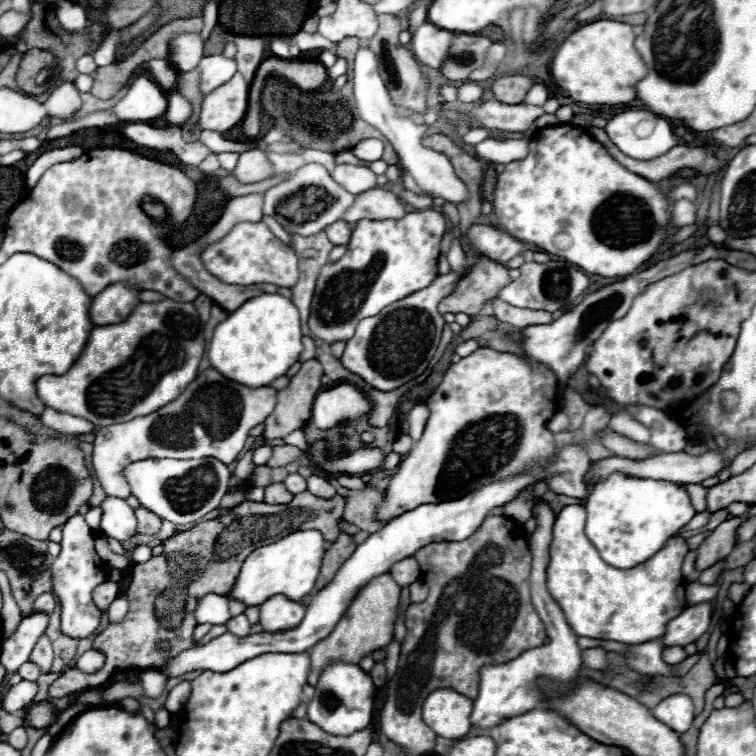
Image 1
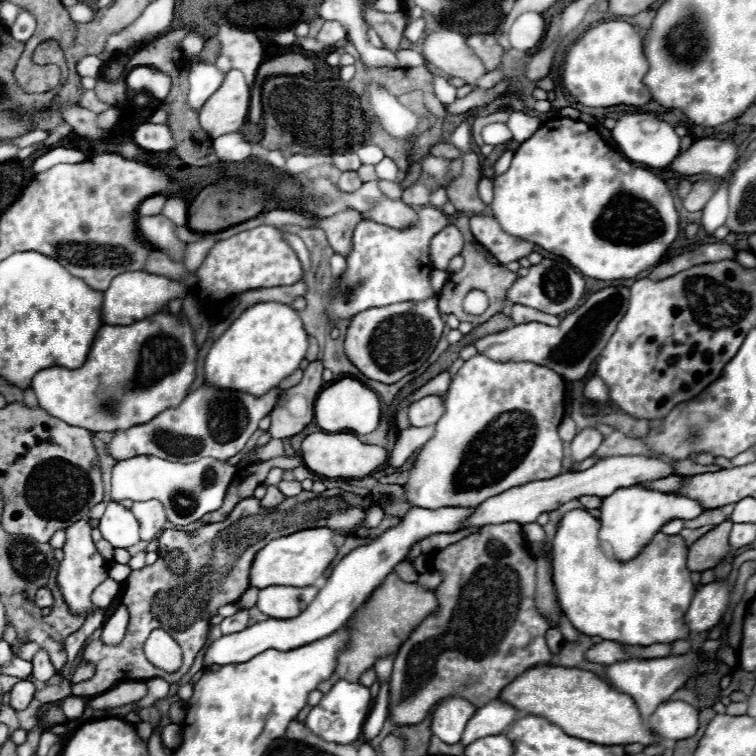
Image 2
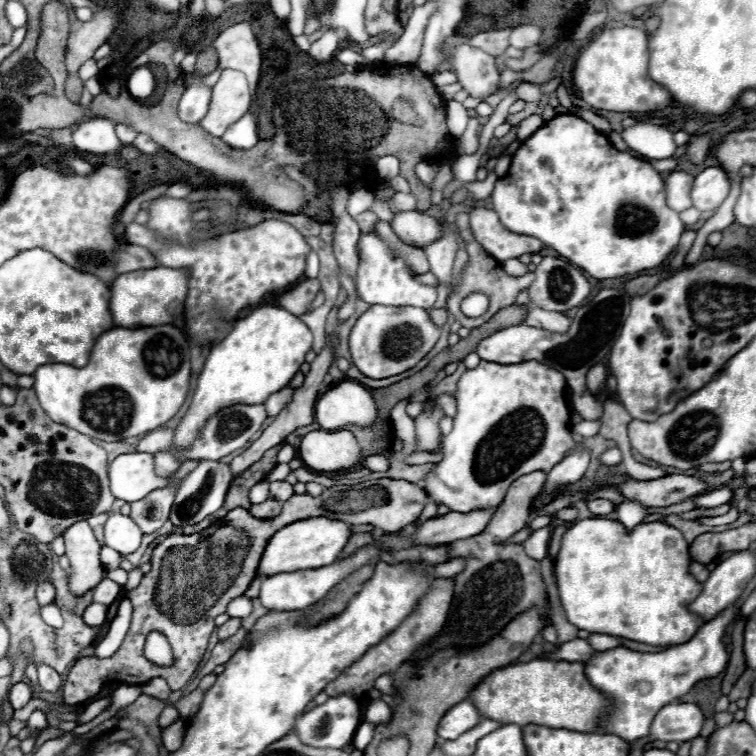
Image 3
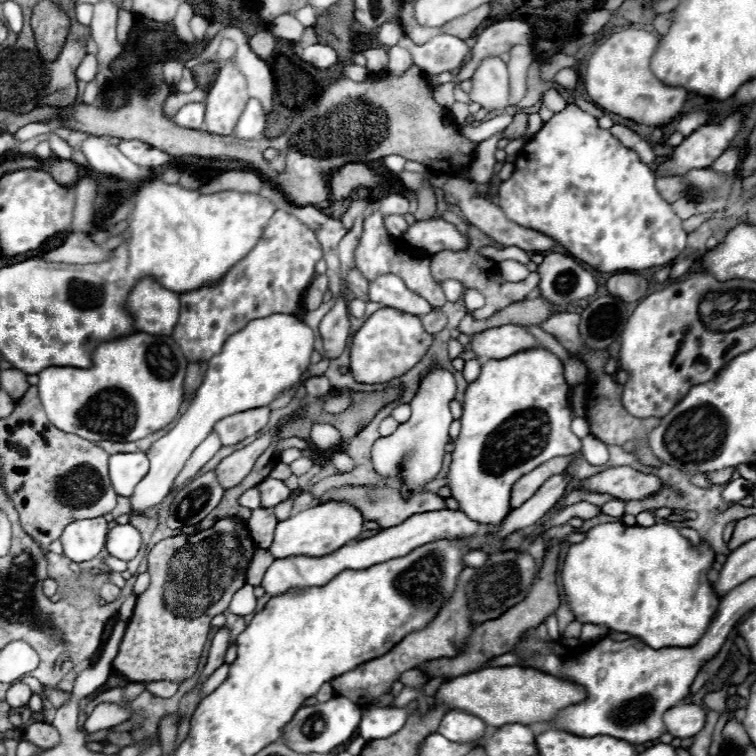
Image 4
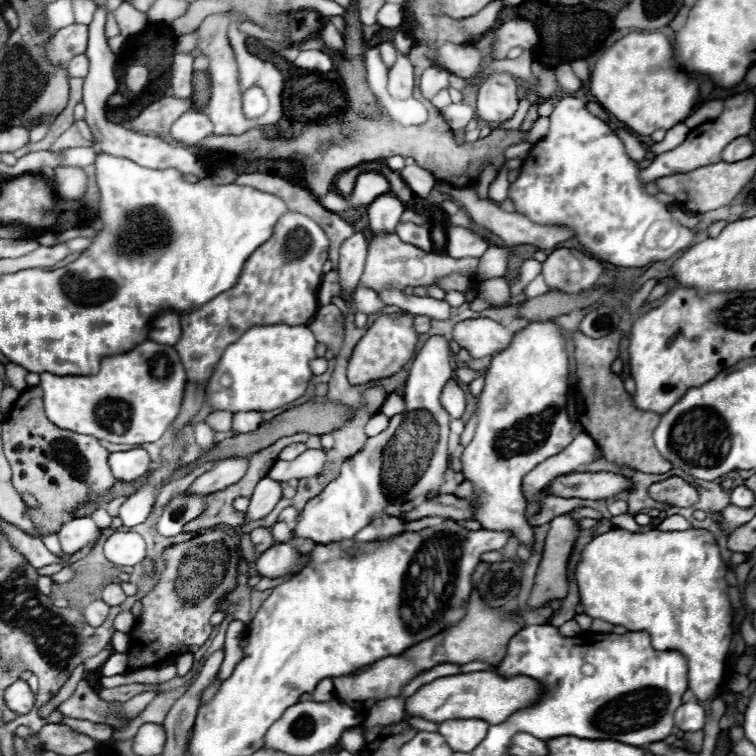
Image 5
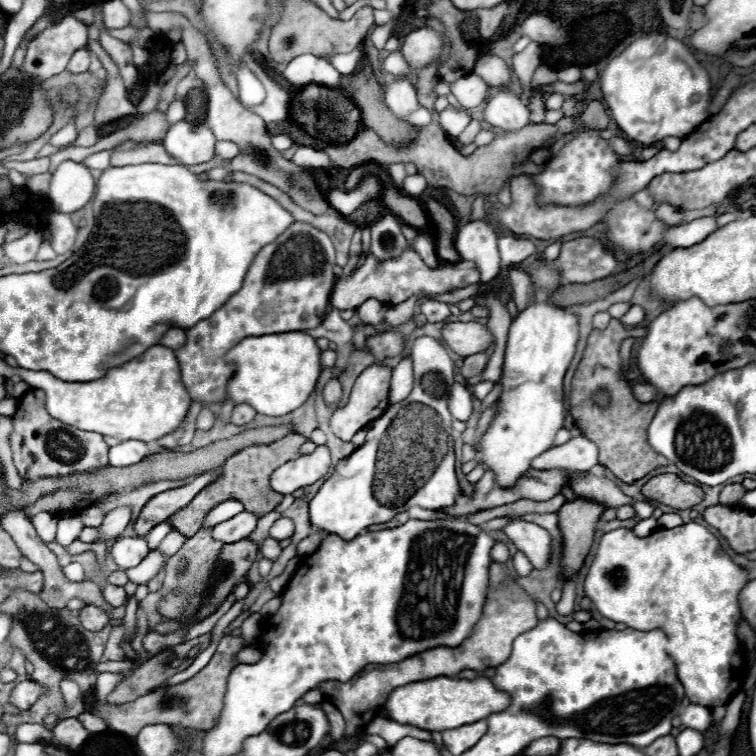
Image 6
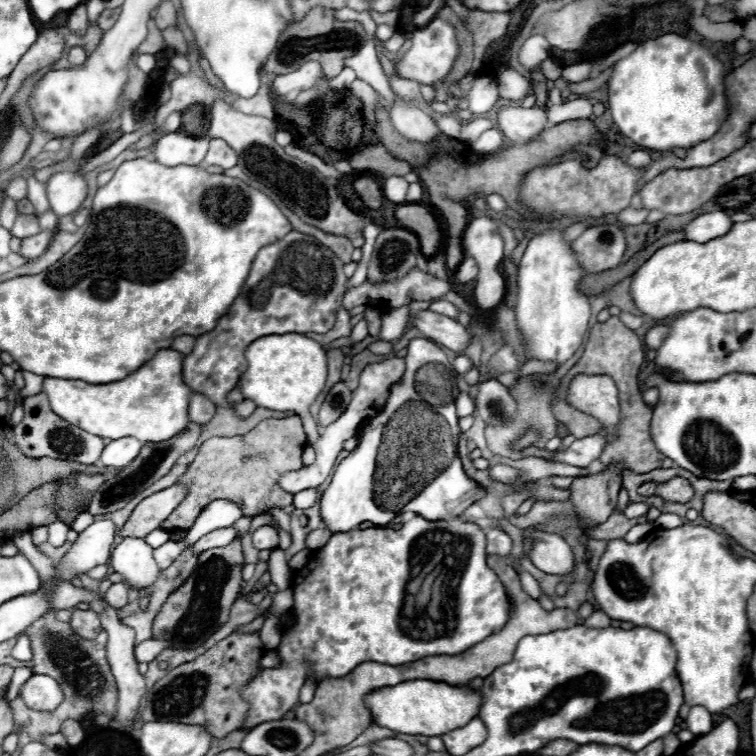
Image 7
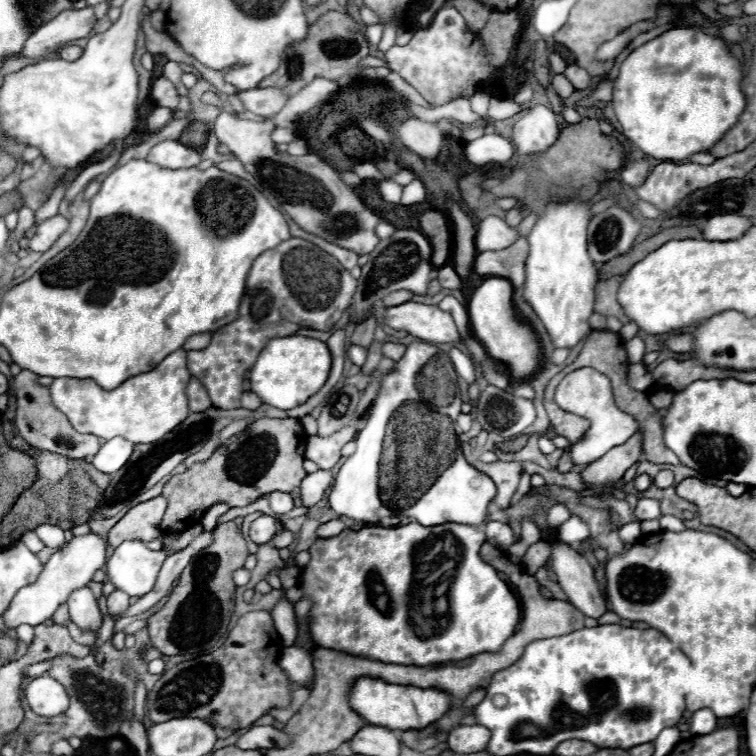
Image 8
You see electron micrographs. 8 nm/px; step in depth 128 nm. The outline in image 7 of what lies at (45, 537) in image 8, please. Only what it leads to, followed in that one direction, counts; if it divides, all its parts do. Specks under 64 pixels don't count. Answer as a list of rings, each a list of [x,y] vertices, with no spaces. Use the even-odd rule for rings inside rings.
[[[54,522],[48,526],[48,542],[52,546],[62,546],[66,542],[66,534],[68,534],[70,526],[66,522]]]

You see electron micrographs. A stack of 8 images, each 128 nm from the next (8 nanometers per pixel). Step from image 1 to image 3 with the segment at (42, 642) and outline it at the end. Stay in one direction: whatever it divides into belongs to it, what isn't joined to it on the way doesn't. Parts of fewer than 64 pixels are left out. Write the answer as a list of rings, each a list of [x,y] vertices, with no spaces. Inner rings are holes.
[[[40,664],[38,666],[38,686],[44,692],[58,692],[58,688],[62,686],[62,678],[60,674],[56,674],[56,670],[52,670],[50,666]]]

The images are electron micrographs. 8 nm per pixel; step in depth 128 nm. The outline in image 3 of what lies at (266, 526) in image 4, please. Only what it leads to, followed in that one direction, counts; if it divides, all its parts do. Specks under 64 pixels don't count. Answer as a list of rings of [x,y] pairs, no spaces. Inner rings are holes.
[[[270,496],[270,498],[268,498],[266,502],[262,502],[262,504],[252,504],[252,506],[250,506],[250,512],[252,512],[254,518],[268,520],[268,518],[278,516],[278,514],[280,514],[280,508],[282,508],[282,504],[280,504],[276,498]]]

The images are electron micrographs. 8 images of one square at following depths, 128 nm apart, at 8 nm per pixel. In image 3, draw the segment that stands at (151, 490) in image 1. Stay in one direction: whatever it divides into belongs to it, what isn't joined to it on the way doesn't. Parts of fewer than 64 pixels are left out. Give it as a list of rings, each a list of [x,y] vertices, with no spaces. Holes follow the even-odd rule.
[[[130,452],[118,456],[108,466],[110,492],[114,498],[132,502],[132,482],[146,482],[146,472],[154,472],[154,456],[144,452]],[[202,460],[184,480],[182,486],[176,490],[176,504],[172,506],[170,512],[170,522],[174,526],[188,526],[188,524],[198,524],[200,520],[204,520],[206,516],[214,514],[216,510],[222,508],[226,492],[230,488],[232,482],[232,472],[228,464],[222,462],[214,462],[214,460]]]

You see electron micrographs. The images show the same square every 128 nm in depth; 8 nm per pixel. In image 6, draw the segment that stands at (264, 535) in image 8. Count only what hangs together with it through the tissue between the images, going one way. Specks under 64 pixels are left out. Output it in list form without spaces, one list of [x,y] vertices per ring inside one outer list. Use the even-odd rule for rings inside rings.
[[[268,538],[268,540],[264,540],[264,542],[260,544],[260,554],[262,554],[262,558],[274,562],[274,560],[278,560],[278,556],[282,554],[282,548],[280,548],[278,540]]]

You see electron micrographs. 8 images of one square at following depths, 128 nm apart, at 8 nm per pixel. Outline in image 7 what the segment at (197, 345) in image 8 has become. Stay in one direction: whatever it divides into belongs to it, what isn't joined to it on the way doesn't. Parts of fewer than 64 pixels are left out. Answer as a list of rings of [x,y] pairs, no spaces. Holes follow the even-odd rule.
[[[188,334],[176,336],[176,338],[172,340],[172,346],[170,346],[170,348],[176,350],[176,352],[182,352],[182,354],[188,354],[188,352],[192,352],[192,348],[194,348],[194,336],[188,336]]]

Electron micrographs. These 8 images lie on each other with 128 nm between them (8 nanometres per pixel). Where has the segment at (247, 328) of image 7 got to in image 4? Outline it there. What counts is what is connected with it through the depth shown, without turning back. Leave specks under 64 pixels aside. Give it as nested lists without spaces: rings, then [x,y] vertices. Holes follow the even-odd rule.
[[[278,210],[256,246],[232,266],[222,282],[216,286],[202,286],[198,290],[180,296],[180,320],[172,338],[182,348],[188,360],[208,360],[222,350],[228,336],[236,334],[254,318],[264,318],[270,314],[292,314],[298,316],[302,294],[314,278],[314,264],[322,258],[322,248],[314,232],[298,222],[294,216]],[[218,320],[232,320],[226,326],[204,326],[216,324]]]

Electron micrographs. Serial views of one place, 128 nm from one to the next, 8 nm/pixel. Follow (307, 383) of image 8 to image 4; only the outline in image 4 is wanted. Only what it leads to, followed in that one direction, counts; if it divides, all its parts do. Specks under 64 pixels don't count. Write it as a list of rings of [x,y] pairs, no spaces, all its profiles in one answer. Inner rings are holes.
[[[270,314],[266,318],[250,320],[240,332],[232,334],[224,342],[220,354],[208,360],[204,380],[176,426],[148,448],[146,456],[150,460],[150,470],[130,498],[130,514],[140,514],[144,508],[162,502],[162,498],[170,492],[174,478],[184,468],[186,460],[192,456],[196,446],[212,432],[214,424],[220,418],[250,408],[268,406],[280,392],[298,384],[304,378],[306,368],[310,366],[312,350],[312,328],[308,328],[300,318],[290,314]]]

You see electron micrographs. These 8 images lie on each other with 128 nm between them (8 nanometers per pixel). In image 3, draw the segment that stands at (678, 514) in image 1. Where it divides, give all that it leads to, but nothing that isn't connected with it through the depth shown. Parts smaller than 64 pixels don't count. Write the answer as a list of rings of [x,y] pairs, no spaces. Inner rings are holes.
[[[728,488],[714,490],[714,492],[708,492],[708,494],[702,494],[702,496],[694,498],[696,508],[716,508],[716,506],[722,506],[730,500],[732,500],[732,492]],[[622,500],[620,504],[616,504],[614,510],[616,522],[620,522],[626,530],[634,530],[638,524],[644,524],[644,516],[648,516],[648,508],[642,506],[636,500]]]

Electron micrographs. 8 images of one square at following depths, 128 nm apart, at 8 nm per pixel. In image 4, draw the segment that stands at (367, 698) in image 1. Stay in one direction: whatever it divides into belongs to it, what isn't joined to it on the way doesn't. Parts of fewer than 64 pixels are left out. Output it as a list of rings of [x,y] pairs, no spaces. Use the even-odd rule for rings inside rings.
[[[336,696],[336,698],[332,698],[332,700],[324,702],[324,704],[302,706],[294,714],[290,724],[286,724],[282,740],[286,742],[286,746],[290,746],[294,752],[300,752],[300,754],[310,754],[310,752],[326,754],[326,752],[334,750],[336,746],[348,742],[354,736],[354,732],[356,732],[356,728],[360,724],[360,718],[362,718],[360,706],[356,706],[354,702],[350,702],[344,696]]]

